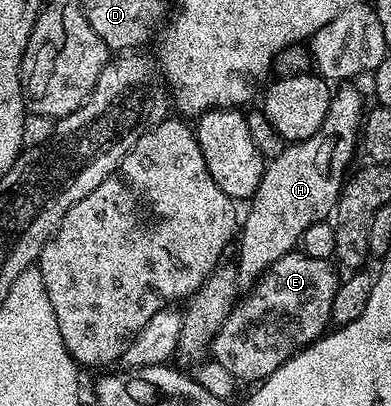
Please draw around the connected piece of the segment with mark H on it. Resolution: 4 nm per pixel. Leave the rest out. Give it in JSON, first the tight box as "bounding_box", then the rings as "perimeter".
{"bounding_box":[236,86,364,290],"perimeter":[[[342,86],[333,93],[328,106],[328,114],[324,114],[324,122],[312,138],[295,140],[287,143],[280,155],[269,161],[263,167],[260,186],[250,197],[248,207],[244,212],[244,219],[240,224],[240,231],[236,236],[236,248],[238,244],[238,269],[239,289],[249,290],[254,287],[256,281],[262,277],[270,267],[280,258],[284,258],[290,252],[295,251],[302,243],[304,230],[313,224],[321,224],[333,213],[337,206],[338,196],[342,192],[344,179],[348,171],[346,167],[354,160],[354,147],[360,144],[360,127],[364,122],[364,107],[362,108],[362,96],[354,86]]]}

